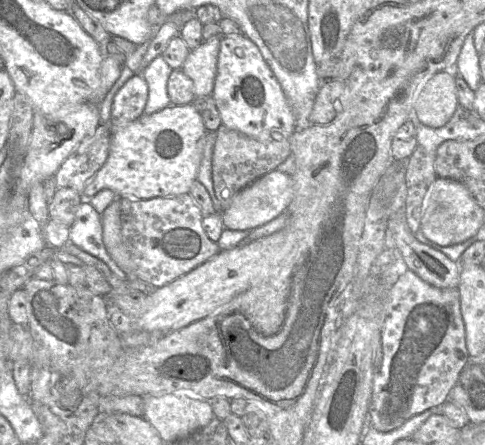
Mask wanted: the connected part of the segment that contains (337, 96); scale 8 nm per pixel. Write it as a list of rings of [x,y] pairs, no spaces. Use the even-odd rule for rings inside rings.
[[[326,80],[316,95],[309,116],[310,123],[318,125],[331,123],[342,110],[341,97],[344,91],[344,80]]]

